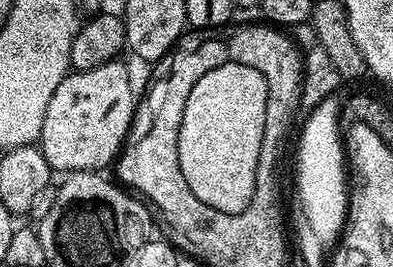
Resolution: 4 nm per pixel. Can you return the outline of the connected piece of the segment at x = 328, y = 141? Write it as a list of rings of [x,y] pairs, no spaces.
[[[326,98],[310,111],[300,135],[300,164],[296,167],[296,187],[300,190],[300,207],[304,210],[308,231],[318,242],[329,245],[339,240],[348,217],[346,151],[342,146],[342,131],[336,128],[336,118],[342,115],[342,103],[337,99]]]

